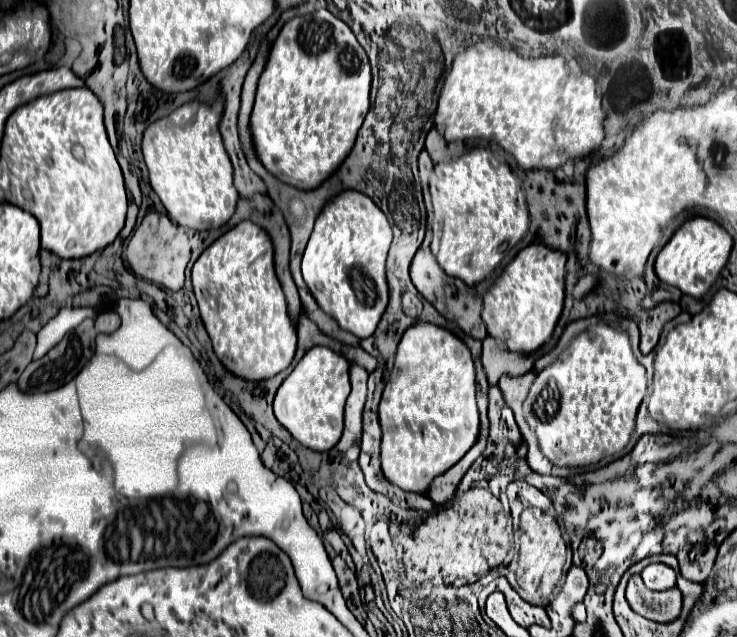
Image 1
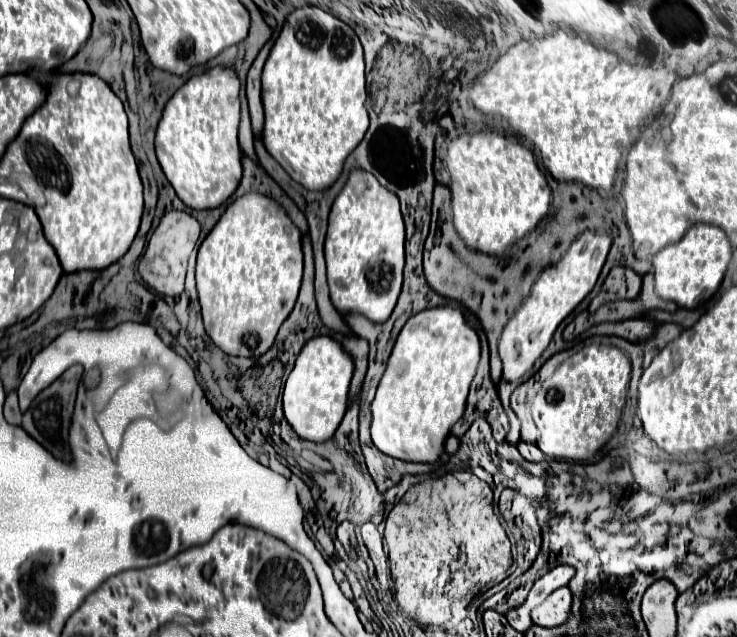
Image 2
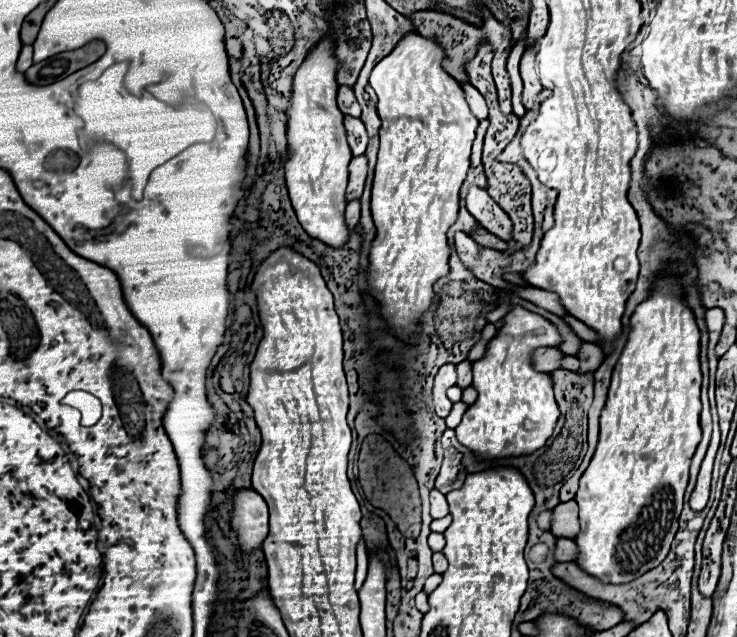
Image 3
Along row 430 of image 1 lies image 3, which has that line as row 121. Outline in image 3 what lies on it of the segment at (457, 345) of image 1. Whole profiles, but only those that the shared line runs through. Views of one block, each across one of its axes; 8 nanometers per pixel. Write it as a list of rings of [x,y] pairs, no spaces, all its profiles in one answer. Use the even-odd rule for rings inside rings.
[[[408,34],[384,60],[374,66],[370,74],[370,86],[378,94],[378,116],[382,118],[382,128],[370,202],[376,238],[370,246],[366,278],[388,330],[392,334],[400,334],[398,338],[410,344],[416,344],[418,338],[408,334],[420,334],[420,318],[434,302],[432,286],[450,272],[450,246],[446,232],[458,216],[458,192],[470,168],[470,146],[478,128],[478,120],[472,116],[460,84],[444,72],[442,58],[444,50],[436,42],[418,34]]]

